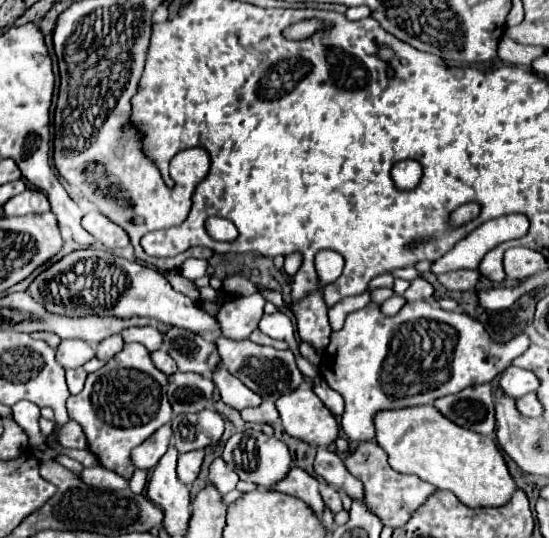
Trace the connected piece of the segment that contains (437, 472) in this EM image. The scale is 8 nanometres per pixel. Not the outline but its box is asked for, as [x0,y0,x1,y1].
[374,406,516,508]

